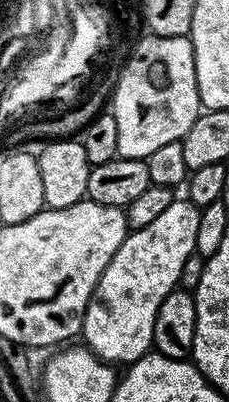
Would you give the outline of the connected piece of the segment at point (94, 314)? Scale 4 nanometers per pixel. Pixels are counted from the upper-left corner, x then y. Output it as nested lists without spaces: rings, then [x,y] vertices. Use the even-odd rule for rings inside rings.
[[[175,200],[144,228],[130,230],[120,248],[108,260],[82,317],[81,341],[102,362],[129,364],[151,353],[156,312],[164,296],[181,283],[184,260],[195,257],[200,209],[189,200]]]

